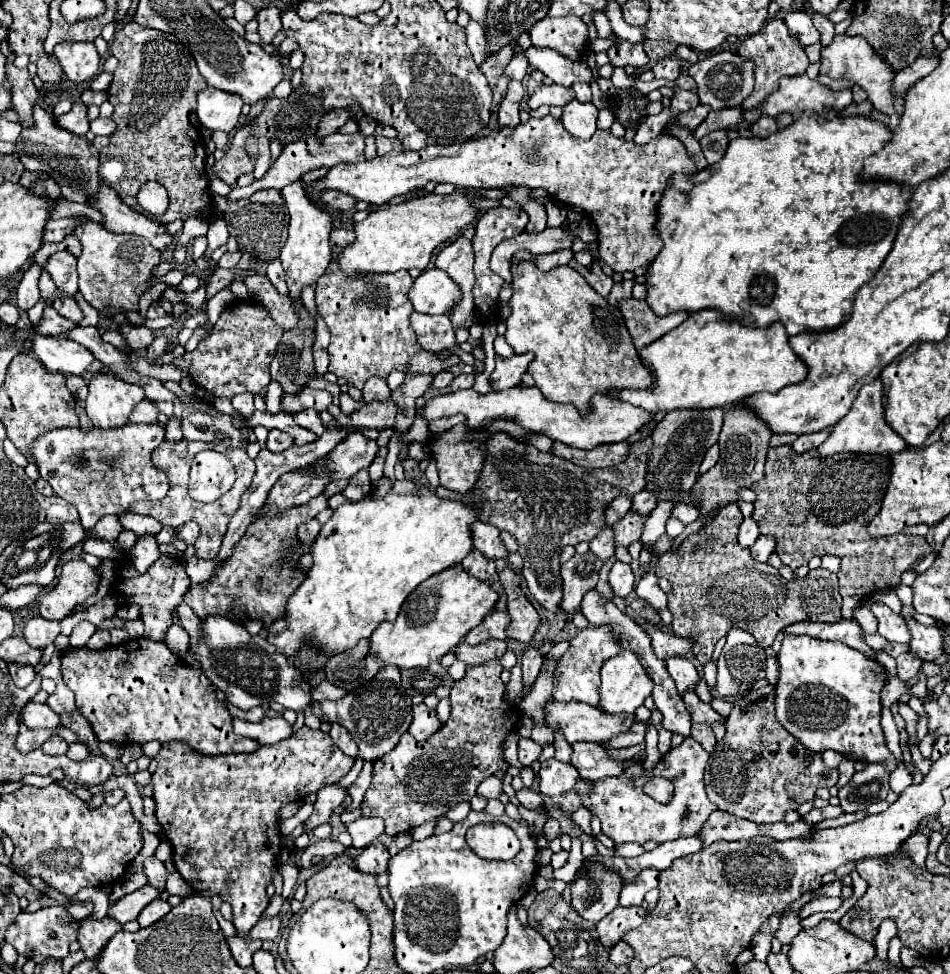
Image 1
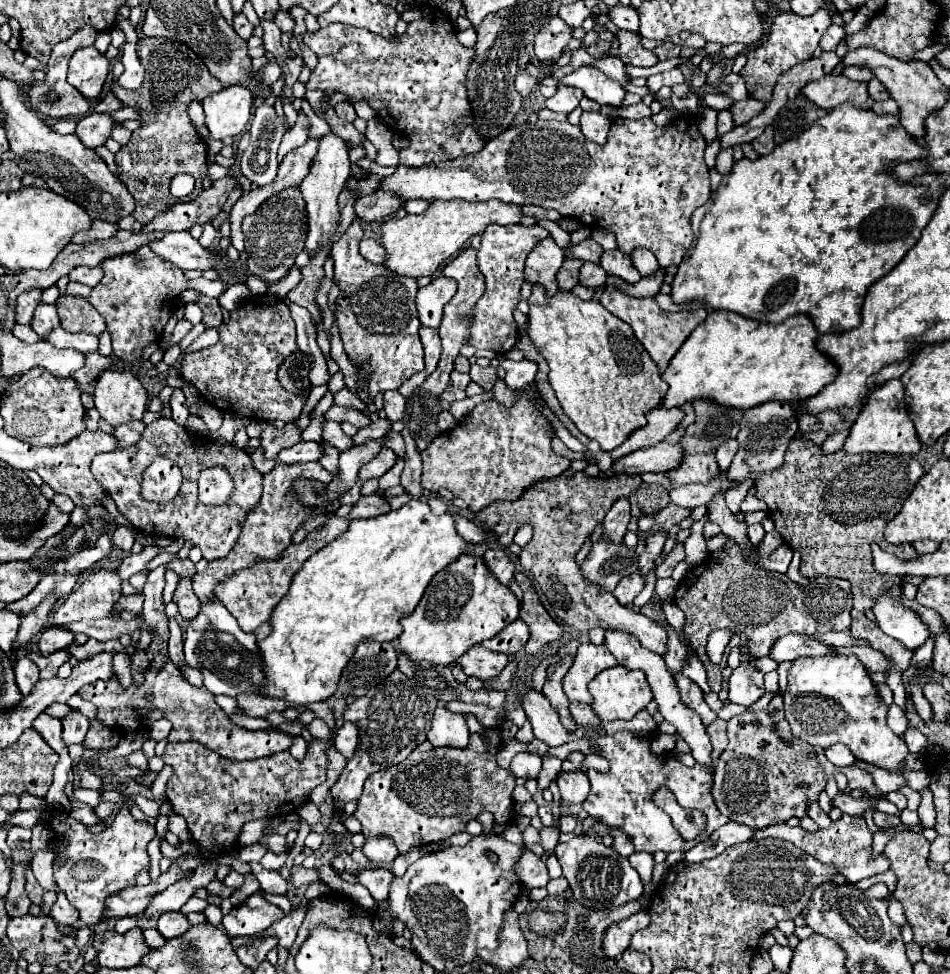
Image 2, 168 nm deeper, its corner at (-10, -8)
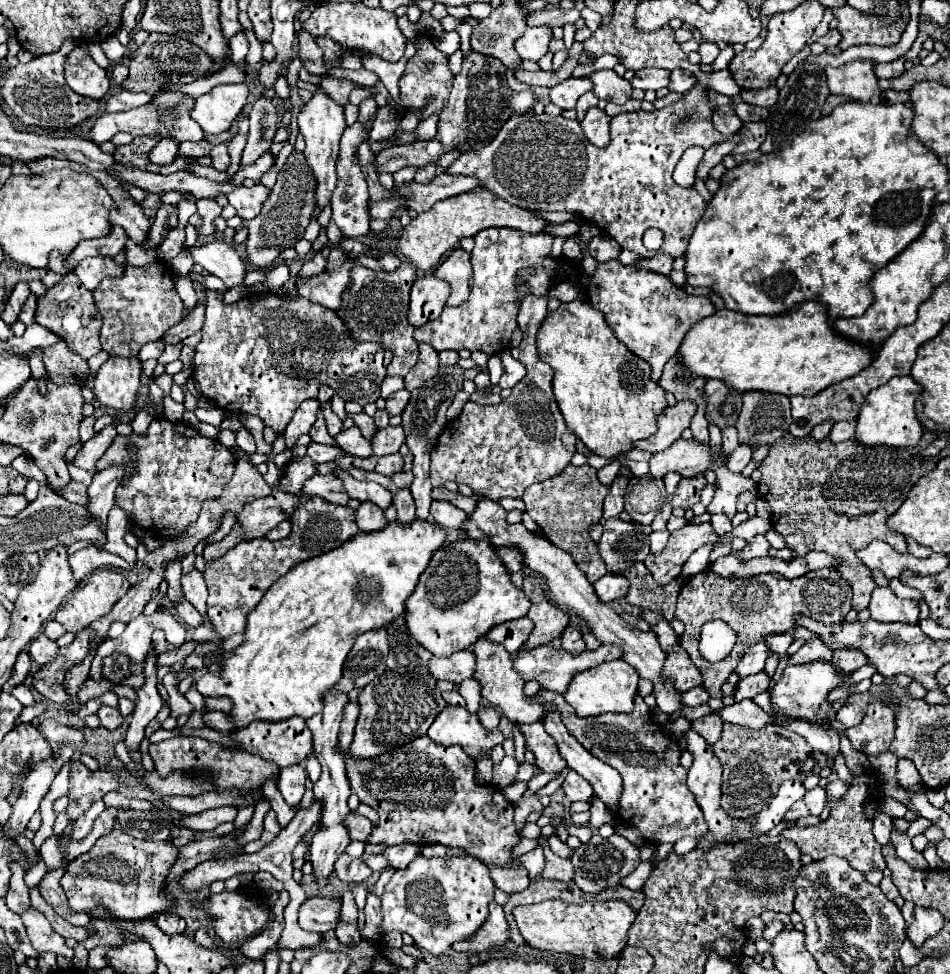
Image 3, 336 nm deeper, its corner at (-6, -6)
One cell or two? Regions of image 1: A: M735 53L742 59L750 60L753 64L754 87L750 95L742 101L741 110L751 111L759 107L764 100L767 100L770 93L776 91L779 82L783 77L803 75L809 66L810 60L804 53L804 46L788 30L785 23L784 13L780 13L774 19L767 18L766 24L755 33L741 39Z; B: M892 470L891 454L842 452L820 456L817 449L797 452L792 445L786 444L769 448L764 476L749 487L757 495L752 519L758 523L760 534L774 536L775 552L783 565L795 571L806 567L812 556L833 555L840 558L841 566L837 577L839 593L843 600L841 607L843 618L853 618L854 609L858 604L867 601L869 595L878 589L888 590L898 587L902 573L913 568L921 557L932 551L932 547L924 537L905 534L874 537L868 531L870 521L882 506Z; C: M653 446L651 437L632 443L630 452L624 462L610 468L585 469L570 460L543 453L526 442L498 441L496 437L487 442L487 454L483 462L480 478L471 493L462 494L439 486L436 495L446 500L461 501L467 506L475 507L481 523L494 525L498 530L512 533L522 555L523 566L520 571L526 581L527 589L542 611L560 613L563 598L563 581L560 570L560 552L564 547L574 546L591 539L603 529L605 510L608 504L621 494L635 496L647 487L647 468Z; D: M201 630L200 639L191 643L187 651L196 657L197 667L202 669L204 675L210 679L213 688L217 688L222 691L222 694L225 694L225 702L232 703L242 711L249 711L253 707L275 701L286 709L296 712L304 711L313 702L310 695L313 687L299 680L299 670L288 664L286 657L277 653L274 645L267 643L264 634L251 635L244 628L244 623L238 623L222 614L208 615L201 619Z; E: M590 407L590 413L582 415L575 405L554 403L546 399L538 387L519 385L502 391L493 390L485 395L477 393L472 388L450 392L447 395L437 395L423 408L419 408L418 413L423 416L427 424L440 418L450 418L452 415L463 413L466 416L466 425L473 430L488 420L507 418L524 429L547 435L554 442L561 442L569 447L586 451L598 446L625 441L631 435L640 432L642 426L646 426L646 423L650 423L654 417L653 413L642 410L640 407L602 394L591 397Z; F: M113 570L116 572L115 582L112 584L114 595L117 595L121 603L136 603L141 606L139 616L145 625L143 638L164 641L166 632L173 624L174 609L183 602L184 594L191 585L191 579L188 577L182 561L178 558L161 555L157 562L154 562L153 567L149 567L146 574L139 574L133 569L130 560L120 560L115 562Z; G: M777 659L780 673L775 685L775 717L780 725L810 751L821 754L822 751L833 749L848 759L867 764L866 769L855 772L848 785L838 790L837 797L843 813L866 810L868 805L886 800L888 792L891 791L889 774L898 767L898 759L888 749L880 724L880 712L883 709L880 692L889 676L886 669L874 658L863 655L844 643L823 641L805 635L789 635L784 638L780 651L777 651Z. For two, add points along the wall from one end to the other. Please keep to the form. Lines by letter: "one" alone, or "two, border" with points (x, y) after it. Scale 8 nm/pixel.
A: one
B: one
C: one
D: one
E: one
F: one
G: two, border (867, 764), (877, 762), (888, 774)

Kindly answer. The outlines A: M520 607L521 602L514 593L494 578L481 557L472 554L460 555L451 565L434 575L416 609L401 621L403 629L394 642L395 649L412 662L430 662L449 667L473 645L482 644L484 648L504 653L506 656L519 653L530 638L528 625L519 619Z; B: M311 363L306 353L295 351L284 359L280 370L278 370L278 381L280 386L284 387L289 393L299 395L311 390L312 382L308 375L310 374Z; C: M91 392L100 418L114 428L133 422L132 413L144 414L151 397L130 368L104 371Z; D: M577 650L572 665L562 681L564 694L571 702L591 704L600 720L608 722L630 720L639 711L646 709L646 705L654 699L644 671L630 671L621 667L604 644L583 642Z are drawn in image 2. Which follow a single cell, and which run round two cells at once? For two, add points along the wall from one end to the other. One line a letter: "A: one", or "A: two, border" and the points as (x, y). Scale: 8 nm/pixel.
A: two, border (518, 618), (512, 620), (490, 638), (486, 638), (482, 643)
B: one
C: one
D: two, border (616, 664), (604, 668), (588, 684), (588, 690), (592, 697), (591, 703)

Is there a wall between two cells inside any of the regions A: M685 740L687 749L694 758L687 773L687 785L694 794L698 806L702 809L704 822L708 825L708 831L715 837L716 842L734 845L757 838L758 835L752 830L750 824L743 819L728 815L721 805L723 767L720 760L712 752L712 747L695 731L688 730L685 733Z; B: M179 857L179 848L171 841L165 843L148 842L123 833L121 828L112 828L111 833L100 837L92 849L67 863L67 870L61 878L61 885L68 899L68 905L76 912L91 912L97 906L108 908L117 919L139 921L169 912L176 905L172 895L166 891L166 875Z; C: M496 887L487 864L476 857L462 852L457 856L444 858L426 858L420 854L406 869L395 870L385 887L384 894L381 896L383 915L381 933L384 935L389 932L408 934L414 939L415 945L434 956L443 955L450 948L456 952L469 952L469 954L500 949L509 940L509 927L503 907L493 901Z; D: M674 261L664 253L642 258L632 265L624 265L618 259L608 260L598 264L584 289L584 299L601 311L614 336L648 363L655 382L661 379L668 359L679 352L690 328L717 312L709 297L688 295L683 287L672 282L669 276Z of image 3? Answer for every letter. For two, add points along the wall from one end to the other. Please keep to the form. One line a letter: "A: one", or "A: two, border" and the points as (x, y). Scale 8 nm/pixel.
A: one
B: one
C: two, border (492, 900), (488, 904), (486, 919), (474, 932), (462, 940), (457, 940), (452, 947)
D: two, border (634, 264), (652, 270), (669, 275)

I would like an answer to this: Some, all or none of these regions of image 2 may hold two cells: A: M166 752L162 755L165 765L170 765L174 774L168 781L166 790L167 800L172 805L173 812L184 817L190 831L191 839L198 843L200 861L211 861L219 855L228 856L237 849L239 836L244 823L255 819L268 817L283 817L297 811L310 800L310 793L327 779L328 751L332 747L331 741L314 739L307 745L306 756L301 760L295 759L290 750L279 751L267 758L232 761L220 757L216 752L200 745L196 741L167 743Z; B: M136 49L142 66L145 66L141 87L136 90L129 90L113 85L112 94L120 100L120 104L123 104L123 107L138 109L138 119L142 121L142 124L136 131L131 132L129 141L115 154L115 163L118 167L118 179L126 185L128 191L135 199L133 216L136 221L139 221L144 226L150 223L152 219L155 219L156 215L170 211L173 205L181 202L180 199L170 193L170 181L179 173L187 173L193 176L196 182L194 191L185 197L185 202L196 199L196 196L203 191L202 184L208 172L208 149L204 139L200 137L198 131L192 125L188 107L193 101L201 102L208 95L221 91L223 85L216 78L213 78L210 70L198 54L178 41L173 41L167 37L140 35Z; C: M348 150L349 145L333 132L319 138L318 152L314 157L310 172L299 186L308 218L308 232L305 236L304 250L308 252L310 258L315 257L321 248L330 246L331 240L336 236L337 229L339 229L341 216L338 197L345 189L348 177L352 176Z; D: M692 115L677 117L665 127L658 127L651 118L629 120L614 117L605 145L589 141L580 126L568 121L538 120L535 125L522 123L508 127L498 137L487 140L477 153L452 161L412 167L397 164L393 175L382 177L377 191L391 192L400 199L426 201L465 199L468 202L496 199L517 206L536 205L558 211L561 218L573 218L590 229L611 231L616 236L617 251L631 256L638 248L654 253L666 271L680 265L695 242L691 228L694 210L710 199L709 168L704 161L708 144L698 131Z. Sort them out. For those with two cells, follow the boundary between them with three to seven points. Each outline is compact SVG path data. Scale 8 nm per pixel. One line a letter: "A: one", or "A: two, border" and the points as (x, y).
A: one
B: one
C: one
D: one

